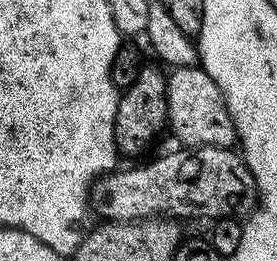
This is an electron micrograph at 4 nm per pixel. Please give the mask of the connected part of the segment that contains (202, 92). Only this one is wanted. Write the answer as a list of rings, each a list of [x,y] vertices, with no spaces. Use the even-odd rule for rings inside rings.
[[[202,65],[176,66],[170,71],[167,79],[167,121],[169,130],[175,133],[176,143],[184,147],[193,146],[225,146],[228,148],[236,145],[235,125],[227,111],[227,105],[223,99],[223,94],[217,88],[207,73],[203,71]]]

